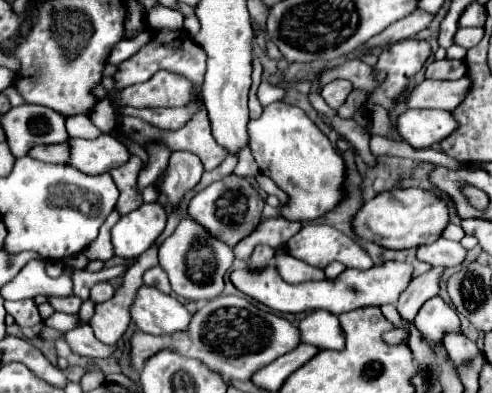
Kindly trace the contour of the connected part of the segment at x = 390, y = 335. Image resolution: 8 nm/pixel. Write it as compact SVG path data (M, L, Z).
M395 326L393 330L389 330L389 332L383 334L383 340L385 340L387 344L393 344L393 346L397 346L397 344L407 344L407 342L409 342L409 330L407 330L407 328L401 328L401 326Z

